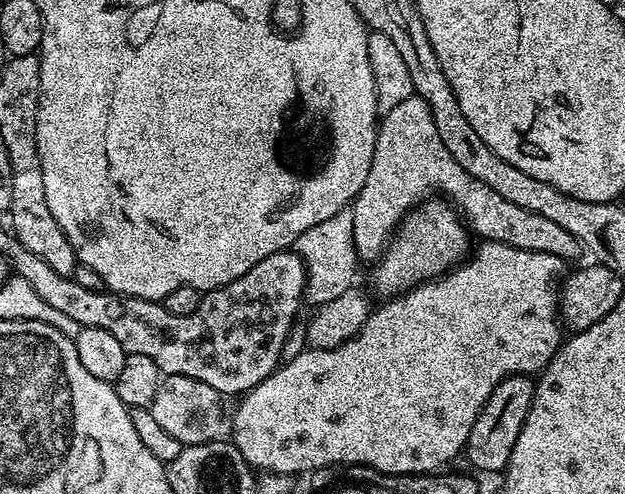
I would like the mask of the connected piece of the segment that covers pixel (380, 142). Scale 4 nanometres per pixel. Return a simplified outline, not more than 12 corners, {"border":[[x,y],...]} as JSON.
{"border":[[428,101],[385,108],[352,204],[354,248],[381,259],[428,193],[479,240],[583,254],[562,226],[452,161]]}

